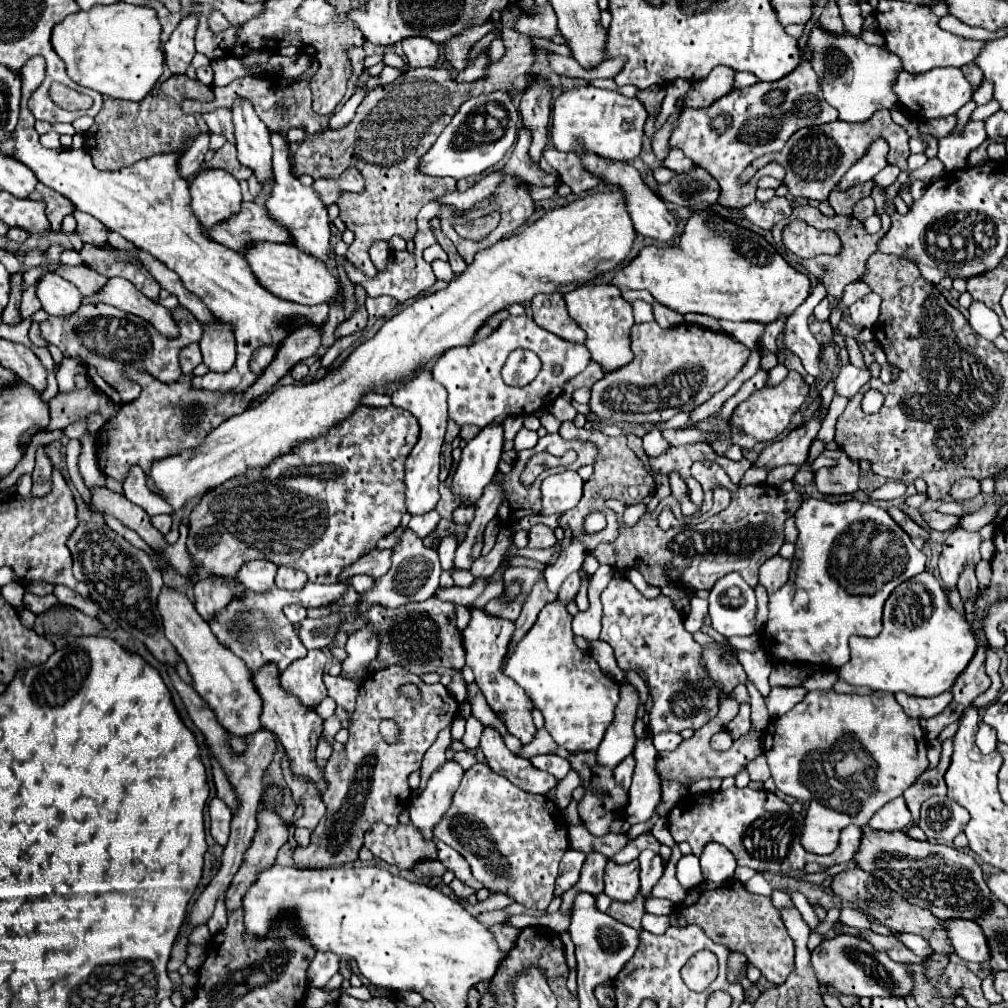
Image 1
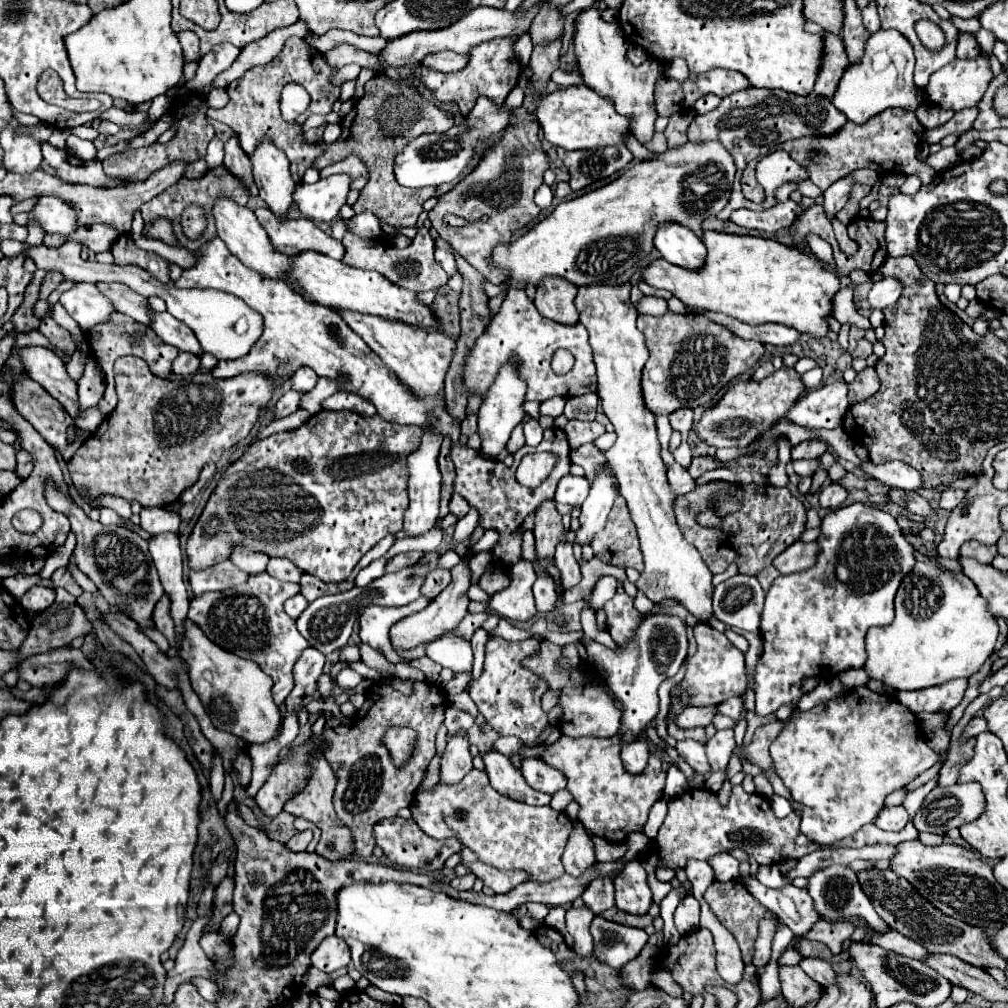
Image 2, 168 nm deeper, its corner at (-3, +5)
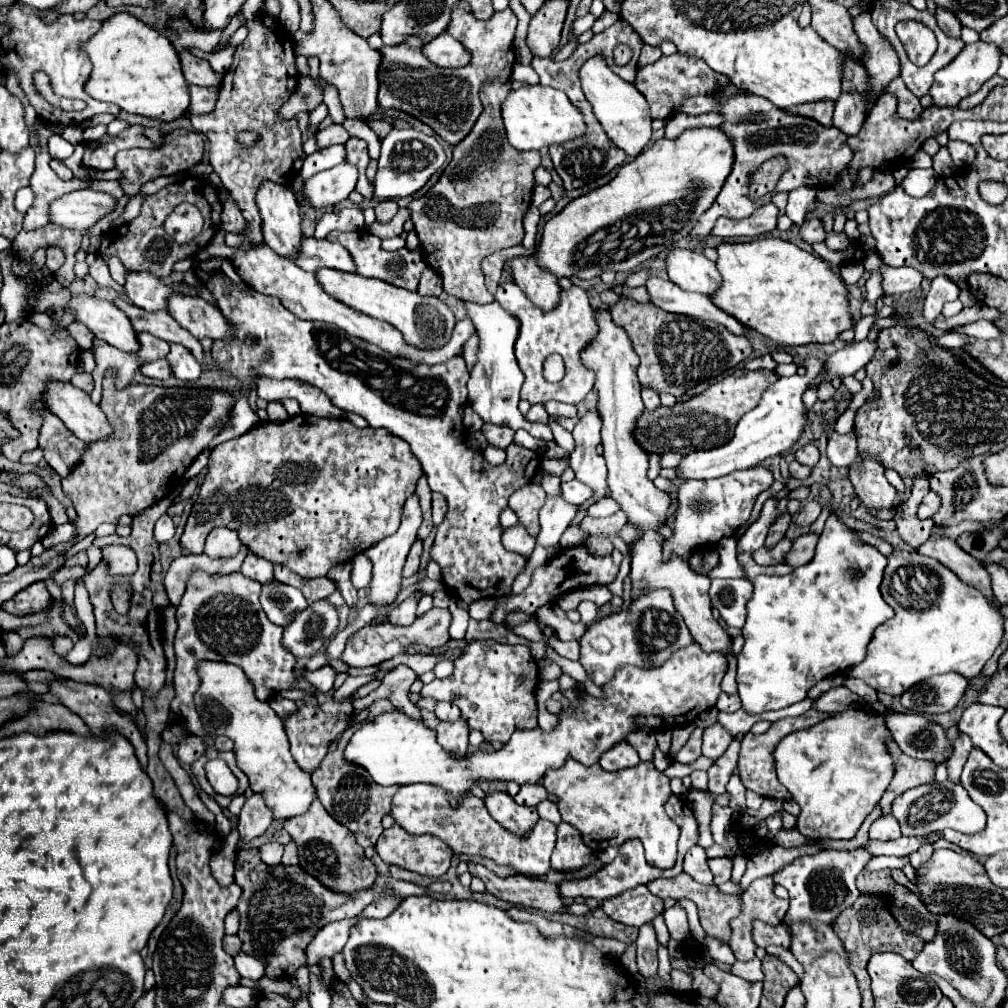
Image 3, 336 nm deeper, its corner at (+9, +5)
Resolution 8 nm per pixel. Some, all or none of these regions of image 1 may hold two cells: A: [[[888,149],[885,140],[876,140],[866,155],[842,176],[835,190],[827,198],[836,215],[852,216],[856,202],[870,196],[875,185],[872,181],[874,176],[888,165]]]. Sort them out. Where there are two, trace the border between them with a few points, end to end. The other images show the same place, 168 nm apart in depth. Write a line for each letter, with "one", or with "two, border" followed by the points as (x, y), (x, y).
A: two, border (871, 181), (858, 183), (843, 191), (834, 190)

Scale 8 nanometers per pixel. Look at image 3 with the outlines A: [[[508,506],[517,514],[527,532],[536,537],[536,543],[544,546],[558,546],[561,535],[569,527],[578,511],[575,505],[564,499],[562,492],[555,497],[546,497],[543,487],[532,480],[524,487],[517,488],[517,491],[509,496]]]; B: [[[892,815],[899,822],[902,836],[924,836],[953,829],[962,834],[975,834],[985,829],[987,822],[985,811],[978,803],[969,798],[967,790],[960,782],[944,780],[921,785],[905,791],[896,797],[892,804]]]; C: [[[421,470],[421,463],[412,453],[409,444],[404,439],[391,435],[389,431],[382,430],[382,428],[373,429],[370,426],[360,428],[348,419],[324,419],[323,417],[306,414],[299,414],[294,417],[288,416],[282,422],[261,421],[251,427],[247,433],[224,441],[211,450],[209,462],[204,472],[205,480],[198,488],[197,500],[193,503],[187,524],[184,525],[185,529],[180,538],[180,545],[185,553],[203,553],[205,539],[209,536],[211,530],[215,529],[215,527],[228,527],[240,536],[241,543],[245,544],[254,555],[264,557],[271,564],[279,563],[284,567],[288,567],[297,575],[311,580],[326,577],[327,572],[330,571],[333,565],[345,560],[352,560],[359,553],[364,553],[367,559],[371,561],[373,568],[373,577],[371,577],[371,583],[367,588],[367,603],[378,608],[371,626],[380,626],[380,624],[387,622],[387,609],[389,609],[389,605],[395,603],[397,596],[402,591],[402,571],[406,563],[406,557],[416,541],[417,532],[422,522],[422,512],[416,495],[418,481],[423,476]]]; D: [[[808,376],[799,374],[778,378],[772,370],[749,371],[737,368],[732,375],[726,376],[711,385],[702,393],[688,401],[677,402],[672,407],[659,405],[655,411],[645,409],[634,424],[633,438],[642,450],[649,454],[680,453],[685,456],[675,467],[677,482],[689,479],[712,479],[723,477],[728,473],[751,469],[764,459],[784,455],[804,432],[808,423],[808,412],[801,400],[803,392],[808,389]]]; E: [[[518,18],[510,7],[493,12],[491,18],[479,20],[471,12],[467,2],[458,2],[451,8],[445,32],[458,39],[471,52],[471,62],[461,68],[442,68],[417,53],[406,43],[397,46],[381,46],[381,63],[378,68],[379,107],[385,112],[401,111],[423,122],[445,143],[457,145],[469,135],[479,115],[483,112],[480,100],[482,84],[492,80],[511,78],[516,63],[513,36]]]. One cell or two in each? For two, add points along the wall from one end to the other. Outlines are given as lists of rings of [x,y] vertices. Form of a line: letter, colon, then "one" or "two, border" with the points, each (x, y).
A: two, border (546, 497), (538, 511), (539, 531), (536, 538)
B: one
C: two, border (415, 494), (404, 503), (396, 530), (380, 538), (363, 552)
D: two, border (777, 377), (761, 393), (756, 405), (739, 419), (727, 442), (683, 455)
E: one

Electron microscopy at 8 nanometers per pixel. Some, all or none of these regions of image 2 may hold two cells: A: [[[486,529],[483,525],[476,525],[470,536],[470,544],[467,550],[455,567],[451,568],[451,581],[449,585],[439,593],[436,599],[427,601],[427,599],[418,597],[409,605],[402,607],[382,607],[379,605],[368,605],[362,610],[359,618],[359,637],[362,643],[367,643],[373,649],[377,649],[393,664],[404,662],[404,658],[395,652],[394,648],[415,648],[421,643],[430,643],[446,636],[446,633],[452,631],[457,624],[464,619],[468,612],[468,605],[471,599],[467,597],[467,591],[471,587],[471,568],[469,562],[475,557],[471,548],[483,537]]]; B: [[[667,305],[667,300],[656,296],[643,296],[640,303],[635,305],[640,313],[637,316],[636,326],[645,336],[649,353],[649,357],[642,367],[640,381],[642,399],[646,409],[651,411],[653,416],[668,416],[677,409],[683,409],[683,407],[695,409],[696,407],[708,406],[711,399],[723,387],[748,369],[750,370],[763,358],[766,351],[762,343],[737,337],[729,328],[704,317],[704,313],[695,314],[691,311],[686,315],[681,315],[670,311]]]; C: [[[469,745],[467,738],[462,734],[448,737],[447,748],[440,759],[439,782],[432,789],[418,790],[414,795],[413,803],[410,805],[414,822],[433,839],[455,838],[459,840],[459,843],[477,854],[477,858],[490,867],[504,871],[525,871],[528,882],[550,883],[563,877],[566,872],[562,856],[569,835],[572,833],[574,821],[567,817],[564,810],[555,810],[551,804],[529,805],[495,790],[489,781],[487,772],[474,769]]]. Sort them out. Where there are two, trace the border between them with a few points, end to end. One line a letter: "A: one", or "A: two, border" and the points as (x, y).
A: two, border (428, 601), (426, 606), (404, 616), (391, 627), (389, 634), (394, 647)
B: two, border (669, 311), (660, 316), (640, 314)
C: two, border (473, 767), (458, 783), (438, 783)

